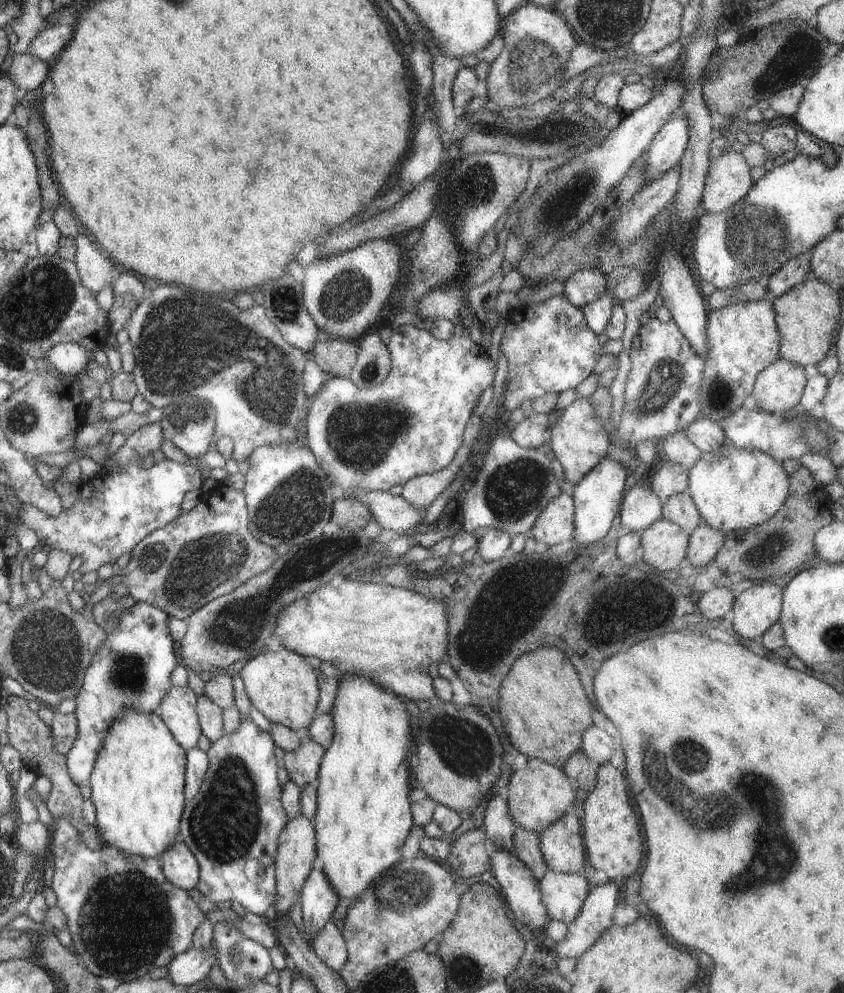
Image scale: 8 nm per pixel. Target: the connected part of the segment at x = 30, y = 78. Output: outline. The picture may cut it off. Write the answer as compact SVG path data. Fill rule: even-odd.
M26 52L21 55L14 55L11 58L10 66L3 68L10 73L14 82L24 90L34 90L49 78L52 62L37 59L36 56Z

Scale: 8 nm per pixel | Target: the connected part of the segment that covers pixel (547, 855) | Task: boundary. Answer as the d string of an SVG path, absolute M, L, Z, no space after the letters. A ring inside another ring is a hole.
M572 809L540 833L540 848L549 869L561 873L583 873L586 851L582 820Z

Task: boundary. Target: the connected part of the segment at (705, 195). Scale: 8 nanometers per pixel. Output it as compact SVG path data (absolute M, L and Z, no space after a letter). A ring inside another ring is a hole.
M734 150L726 151L709 162L705 176L705 185L701 196L702 208L706 213L719 213L738 202L752 188L751 166L744 160L743 154Z

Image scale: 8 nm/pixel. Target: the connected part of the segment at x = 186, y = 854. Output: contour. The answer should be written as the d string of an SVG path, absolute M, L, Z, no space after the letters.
M176 840L161 856L162 872L178 888L189 891L195 888L200 869L194 853L180 840Z

